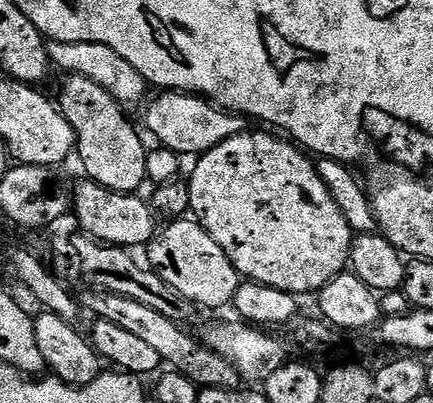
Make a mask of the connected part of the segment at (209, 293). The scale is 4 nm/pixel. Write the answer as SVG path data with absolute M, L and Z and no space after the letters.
M189 217L170 222L166 227L169 228L154 235L152 243L148 244L148 266L159 277L163 277L163 281L171 285L171 289L183 293L183 297L187 297L187 301L195 306L202 309L228 308L243 277L223 253L223 249L219 249L215 237L211 237L207 229L203 229L200 223Z

